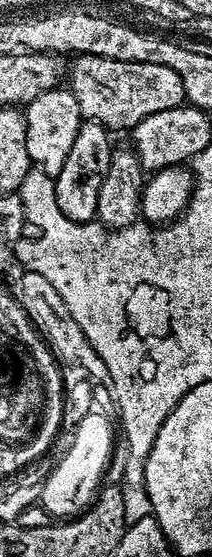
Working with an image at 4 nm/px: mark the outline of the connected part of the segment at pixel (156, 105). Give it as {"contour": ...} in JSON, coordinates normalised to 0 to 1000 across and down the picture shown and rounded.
{"contour":[[[382,97],[354,99],[335,108],[349,110],[325,110],[321,115],[321,160],[373,185],[387,208],[410,217],[476,223],[486,232],[627,233],[698,205],[854,194],[877,180],[849,133],[769,115],[585,111],[547,104]]]}

